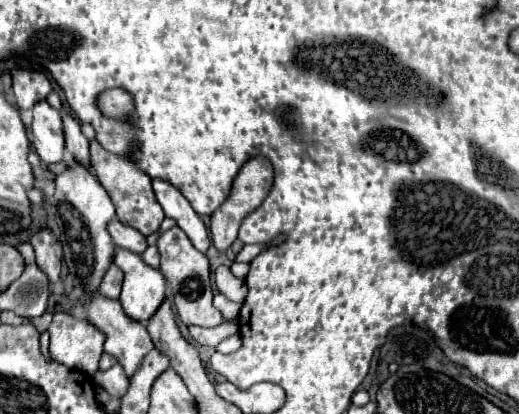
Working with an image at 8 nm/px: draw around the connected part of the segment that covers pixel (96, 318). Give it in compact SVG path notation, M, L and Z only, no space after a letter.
M100 294L82 296L80 300L82 300L82 304L84 304L84 310L88 312L90 322L92 322L100 332L106 334L104 352L108 352L110 356L116 356L116 360L122 364L126 376L132 378L132 376L136 374L136 370L142 366L142 360L146 358L146 354L154 348L154 344L152 344L152 340L150 340L146 328L144 328L140 322L128 318L128 316L124 314L124 310L122 310L122 306L120 306L118 300L108 300L108 298L100 296Z

